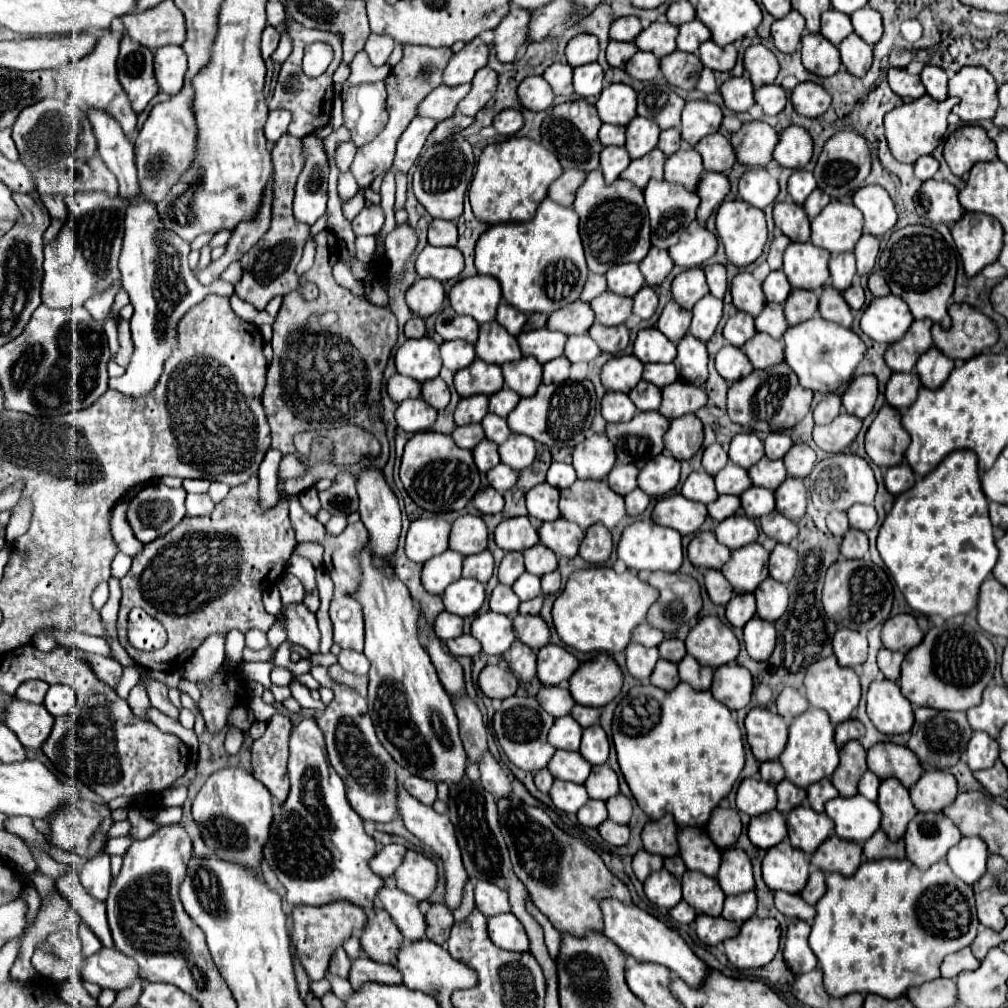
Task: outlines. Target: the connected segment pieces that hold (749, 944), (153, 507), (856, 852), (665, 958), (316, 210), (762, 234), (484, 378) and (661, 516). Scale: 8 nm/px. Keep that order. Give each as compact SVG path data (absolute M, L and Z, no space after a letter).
M750 917L740 933L724 941L728 961L738 969L768 965L780 945L780 925L776 919Z
M162 483L146 485L130 503L128 523L134 529L134 535L142 543L150 543L160 535L166 535L176 527L184 515L186 491L166 487Z
M830 835L816 849L810 863L824 873L852 875L852 873L856 873L858 865L862 863L862 847L860 847L860 843L844 841L844 839L838 839L836 835Z
M604 899L600 903L604 913L604 935L614 941L624 953L632 955L640 963L658 963L668 967L680 979L684 979L692 987L702 987L702 981L708 977L708 965L696 957L696 953L688 947L680 933L666 927L662 921L652 917L650 913L638 909L636 905L624 905L616 899Z
M308 135L304 143L304 169L298 177L294 197L294 217L302 223L316 223L326 211L328 199L328 155L318 135Z
M742 199L724 201L720 205L718 215L716 215L716 229L718 229L718 235L720 235L722 243L724 243L728 261L734 263L736 267L746 267L746 265L754 263L762 255L764 245L768 241L768 229L766 229L764 211L744 203Z
M476 359L472 365L460 369L454 375L454 387L460 397L470 397L476 393L494 395L504 387L504 379L498 365L490 365L482 359Z
M670 495L656 503L652 511L652 521L664 527L672 527L682 535L690 535L700 529L706 515L706 505L688 501L682 495Z

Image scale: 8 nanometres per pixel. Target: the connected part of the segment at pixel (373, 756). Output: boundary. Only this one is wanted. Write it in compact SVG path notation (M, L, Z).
M312 665L310 675L318 679L320 685L326 685L334 691L332 703L326 705L324 715L316 717L316 721L326 735L330 765L342 777L352 809L362 819L370 819L376 823L392 821L396 817L396 787L398 787L396 761L392 759L392 755L388 755L388 751L384 751L382 743L374 733L366 699L360 697L350 687L334 683L328 677L328 669L322 665Z

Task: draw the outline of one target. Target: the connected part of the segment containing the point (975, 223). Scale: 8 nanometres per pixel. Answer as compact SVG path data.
M964 213L964 217L952 225L952 237L954 237L956 249L962 257L964 271L968 277L974 277L986 265L994 263L1002 249L1002 225L998 219L984 213Z

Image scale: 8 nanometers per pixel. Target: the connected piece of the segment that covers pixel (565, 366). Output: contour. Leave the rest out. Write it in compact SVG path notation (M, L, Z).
M558 357L544 365L544 383L562 383L568 379L570 361L566 357Z

